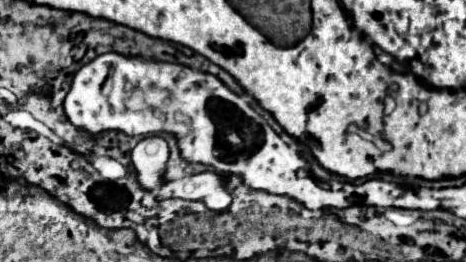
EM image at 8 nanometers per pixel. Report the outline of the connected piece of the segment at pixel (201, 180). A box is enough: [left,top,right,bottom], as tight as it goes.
[157,172,232,212]

